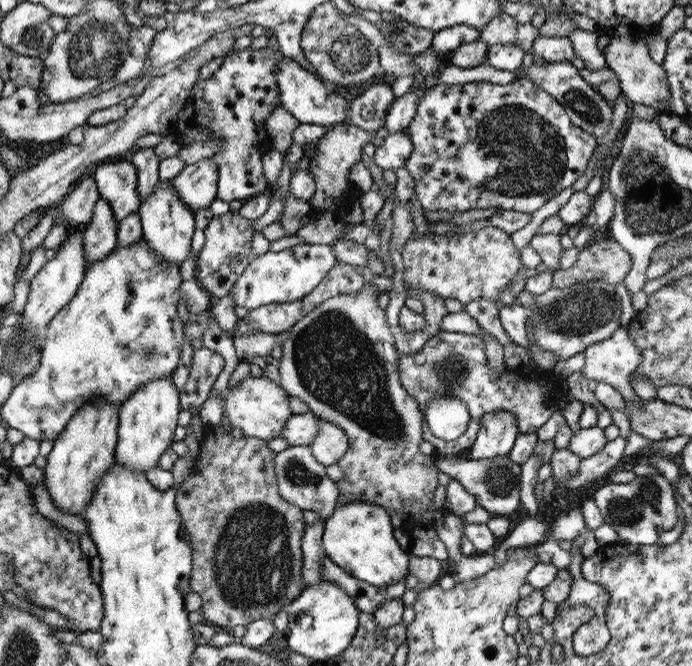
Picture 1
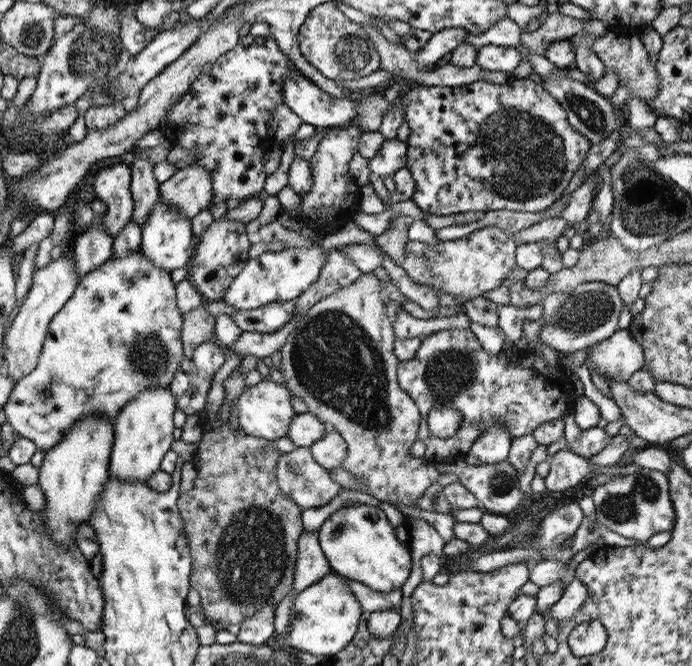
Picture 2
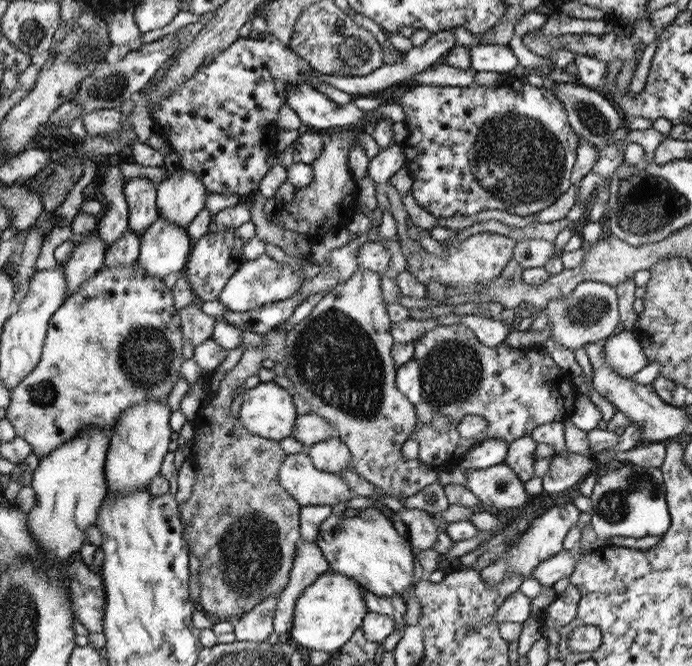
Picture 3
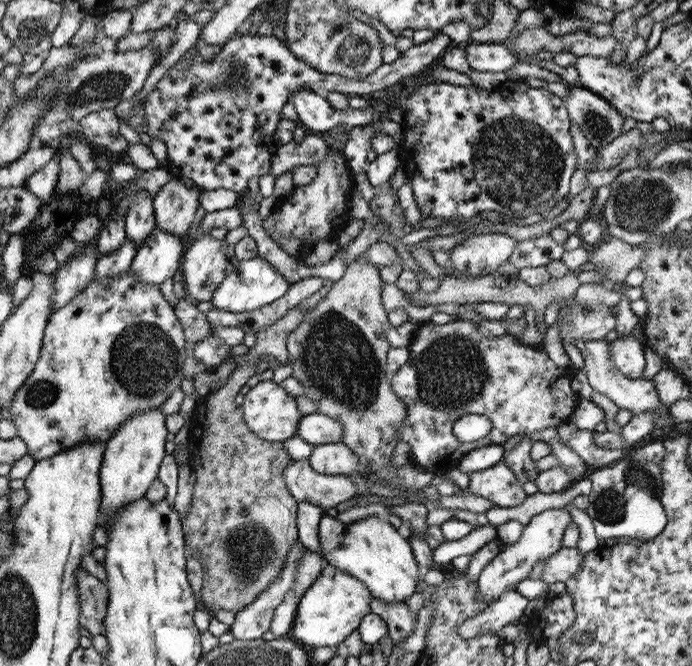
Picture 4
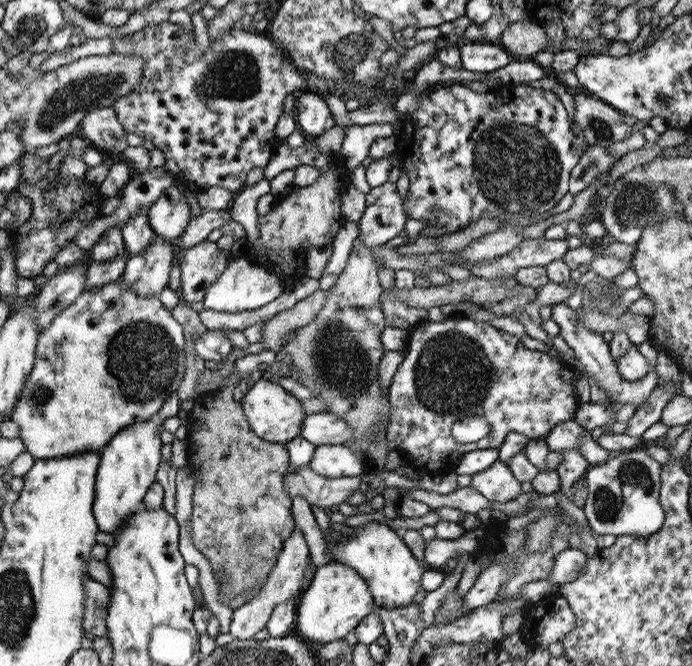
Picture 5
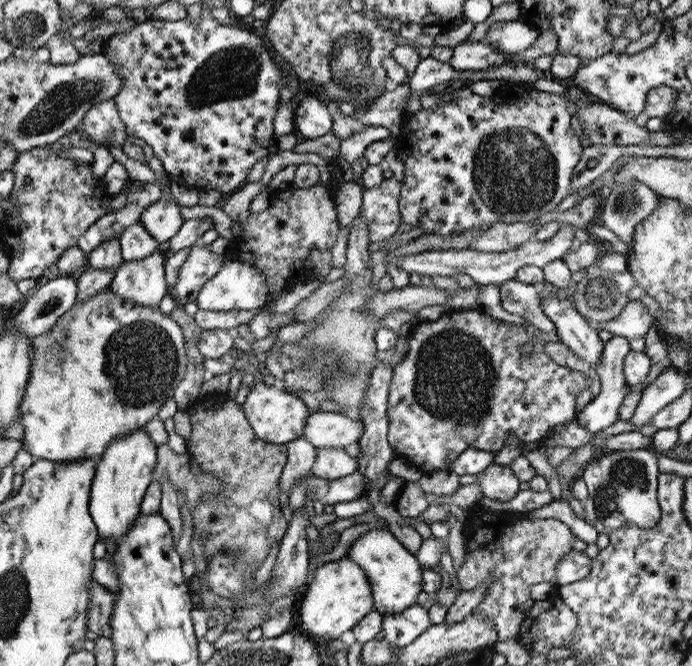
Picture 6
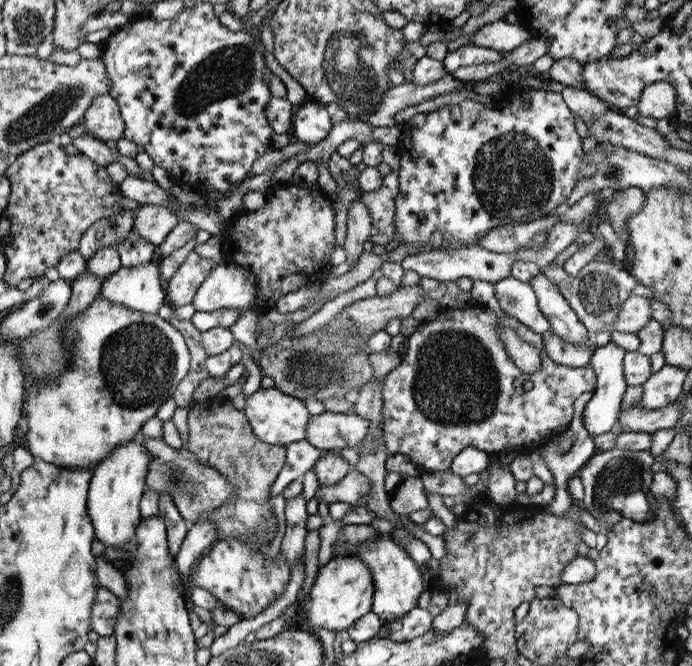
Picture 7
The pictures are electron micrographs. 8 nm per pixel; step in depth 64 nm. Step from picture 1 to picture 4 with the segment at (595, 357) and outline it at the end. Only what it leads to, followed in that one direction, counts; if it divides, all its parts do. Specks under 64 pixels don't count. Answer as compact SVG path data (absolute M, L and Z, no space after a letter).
M633 336L623 340L609 342L609 354L615 364L615 368L629 380L639 380L641 372L645 368L643 360L643 344L635 340Z

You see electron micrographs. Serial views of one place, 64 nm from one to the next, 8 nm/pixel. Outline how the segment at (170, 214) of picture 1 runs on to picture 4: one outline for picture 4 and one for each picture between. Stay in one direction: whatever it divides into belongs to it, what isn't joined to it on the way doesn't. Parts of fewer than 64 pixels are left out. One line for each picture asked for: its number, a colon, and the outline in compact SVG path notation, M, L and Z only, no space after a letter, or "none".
2: M157 196L157 202L151 210L151 216L145 220L141 228L141 254L155 266L163 270L177 270L189 266L189 260L195 254L193 244L193 232L191 232L191 220L181 218L175 210L167 208L161 198Z
3: M157 214L155 222L141 236L139 258L135 262L145 268L147 276L163 280L167 274L185 268L191 246L193 240L187 236L187 230L163 222Z
4: M153 228L151 236L141 244L135 258L131 260L129 270L145 284L161 284L181 268L181 256L187 250L183 238L163 234Z

